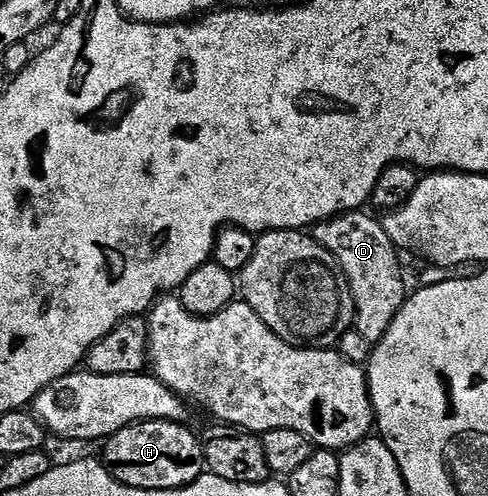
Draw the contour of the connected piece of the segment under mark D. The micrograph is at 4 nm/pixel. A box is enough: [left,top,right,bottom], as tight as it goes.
[312,213,408,344]

